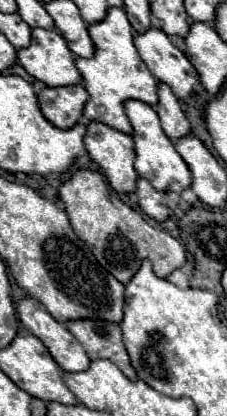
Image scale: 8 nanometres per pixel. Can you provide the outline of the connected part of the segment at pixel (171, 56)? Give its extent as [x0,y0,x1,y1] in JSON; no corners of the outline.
[134,27,198,101]

